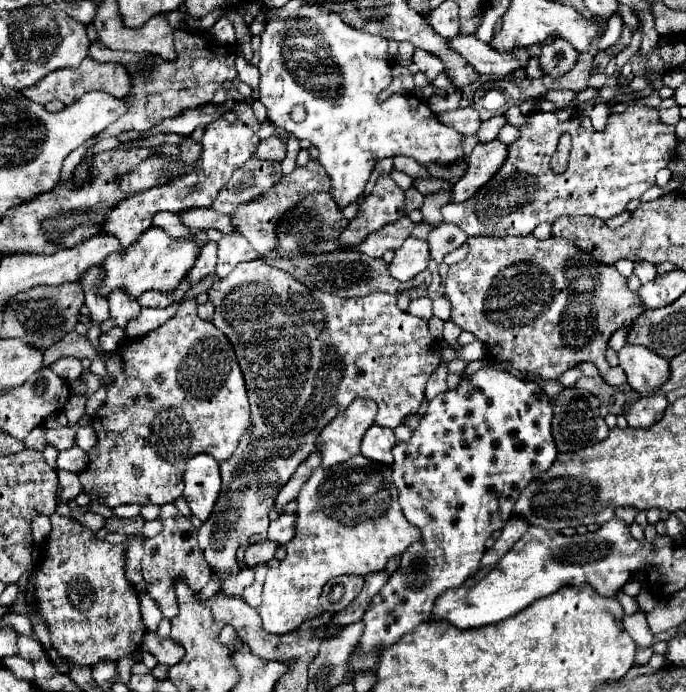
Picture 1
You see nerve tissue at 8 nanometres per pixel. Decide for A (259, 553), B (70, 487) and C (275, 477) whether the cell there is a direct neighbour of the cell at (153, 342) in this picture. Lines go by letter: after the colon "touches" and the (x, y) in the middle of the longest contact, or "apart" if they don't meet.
A: apart
B: touches (81, 481)
C: touches (244, 383)

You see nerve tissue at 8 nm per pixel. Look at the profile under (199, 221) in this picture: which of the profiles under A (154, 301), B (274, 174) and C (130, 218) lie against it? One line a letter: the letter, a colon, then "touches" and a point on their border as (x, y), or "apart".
A: apart
B: touches (218, 211)
C: touches (193, 207)

